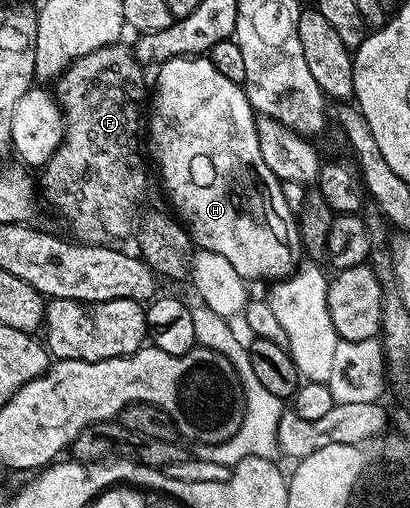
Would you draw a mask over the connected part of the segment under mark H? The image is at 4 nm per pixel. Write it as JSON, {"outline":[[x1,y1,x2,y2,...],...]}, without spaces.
{"outline":[[175,56,173,59,166,60,164,64,160,65,156,72,157,97,153,100,153,117,150,120,148,117,147,120,147,144,148,147,149,144,153,147,153,156,157,159,158,166,161,167,161,180,165,183,166,190,169,191,169,200,173,203,174,208,172,211,183,221,192,243,198,249,206,252,223,254,223,258,227,258,227,262,231,262,231,266,235,266,235,270,247,282,253,282,253,280,276,282,284,280,287,276,292,276,298,265,302,263,301,256,303,257,299,224,296,219,288,220,285,217,287,208,283,203,283,184,267,166,267,162,263,162,261,151,259,150,259,138,257,137,257,116,249,104,249,100,245,97,244,87,231,82,231,78,223,78,223,74,219,74,219,70,215,70,215,66,208,58]]}

